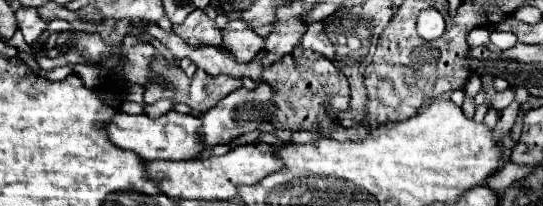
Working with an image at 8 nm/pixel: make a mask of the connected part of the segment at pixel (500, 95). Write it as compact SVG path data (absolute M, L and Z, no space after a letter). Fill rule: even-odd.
M509 86L507 90L497 92L497 94L495 94L495 98L491 100L491 104L489 104L489 106L493 106L495 110L503 110L503 108L507 108L513 100L515 100L515 86Z

